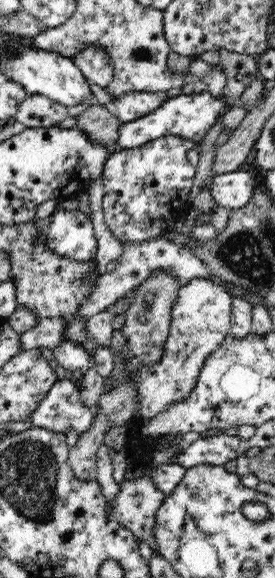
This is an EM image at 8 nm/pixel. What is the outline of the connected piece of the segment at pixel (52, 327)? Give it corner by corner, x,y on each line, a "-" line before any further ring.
51,318
48,322
38,322
30,330
18,336
18,352
32,349
53,349
62,343
64,319

